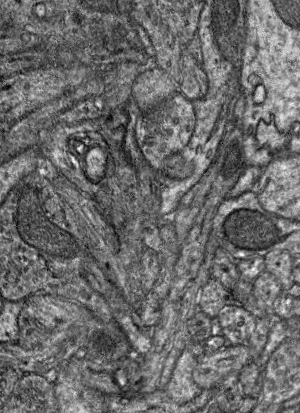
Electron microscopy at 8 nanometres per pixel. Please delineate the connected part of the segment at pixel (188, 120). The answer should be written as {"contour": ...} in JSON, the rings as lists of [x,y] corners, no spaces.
{"contour":[[[178,92],[138,118],[135,139],[146,162],[155,171],[163,173],[164,161],[173,154],[180,154],[188,145],[195,125],[196,114],[192,101]]]}

